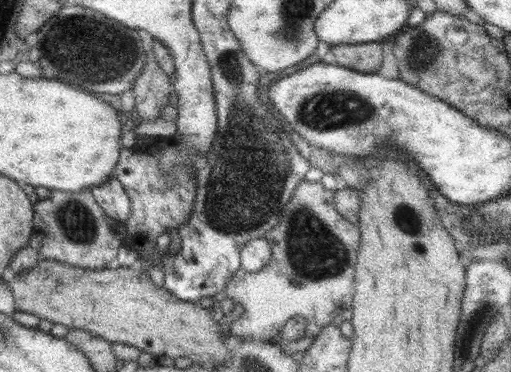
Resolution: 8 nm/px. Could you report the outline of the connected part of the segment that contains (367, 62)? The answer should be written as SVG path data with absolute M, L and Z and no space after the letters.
M381 42L335 44L330 47L329 60L337 66L361 73L377 73L382 64Z

